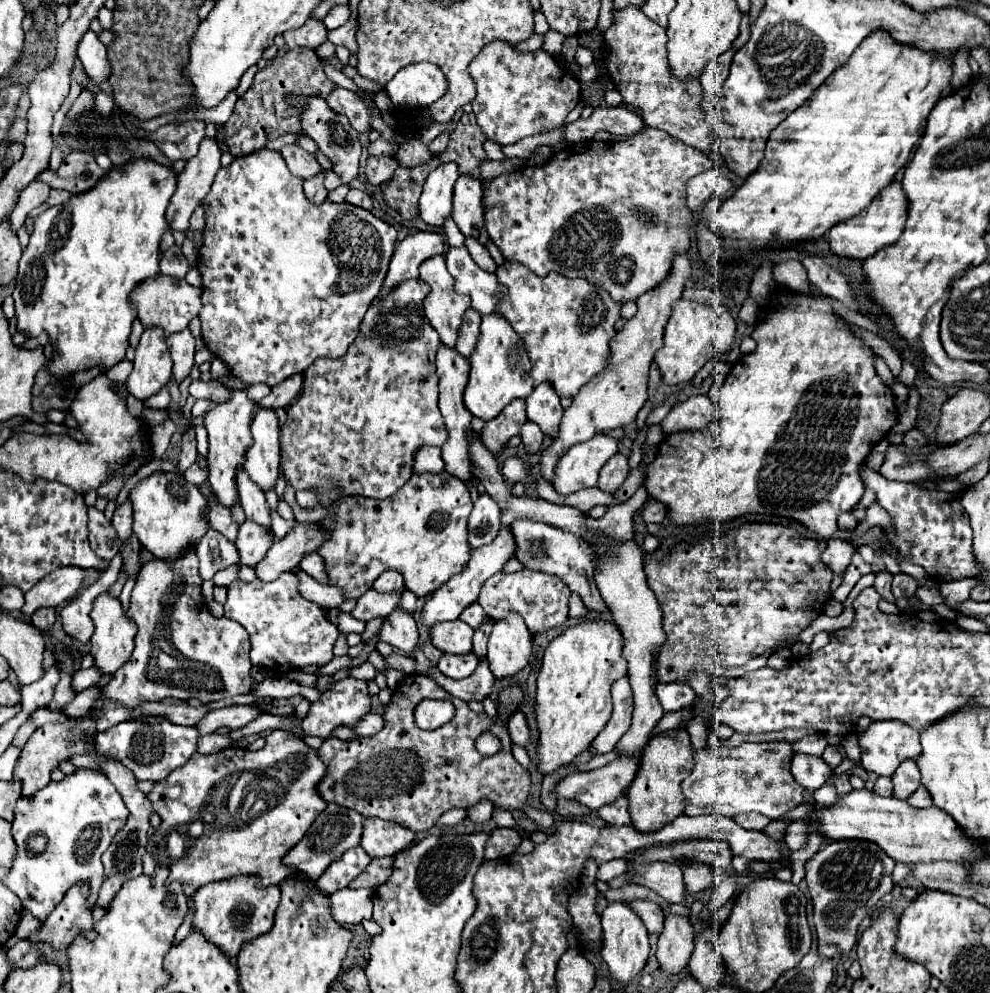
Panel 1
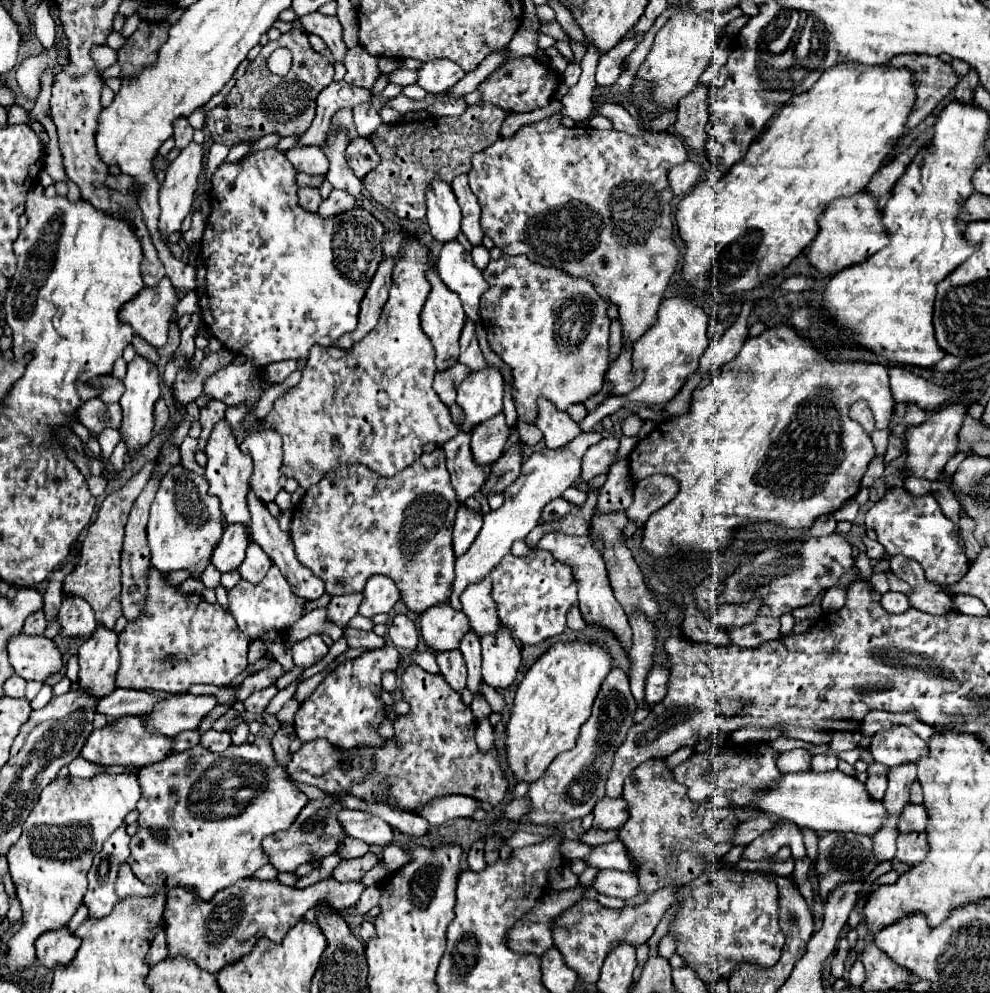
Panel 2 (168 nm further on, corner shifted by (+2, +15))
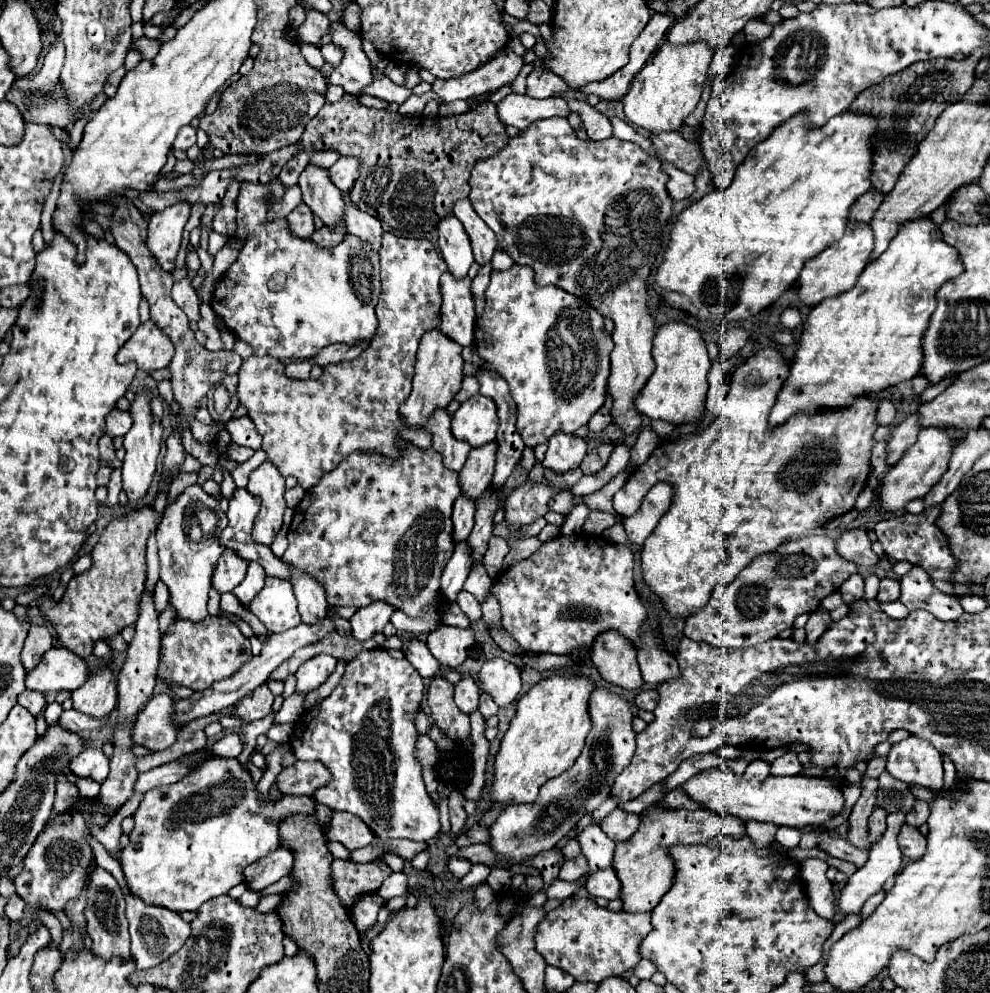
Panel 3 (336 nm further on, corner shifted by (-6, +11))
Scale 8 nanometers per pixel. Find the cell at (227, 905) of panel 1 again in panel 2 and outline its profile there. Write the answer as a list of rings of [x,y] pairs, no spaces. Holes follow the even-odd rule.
[[[247,878],[243,880],[243,886],[219,890],[211,900],[201,900],[195,892],[181,886],[171,888],[167,892],[167,906],[163,914],[169,956],[187,956],[195,960],[199,968],[219,972],[227,962],[235,962],[249,954],[261,936],[281,942],[289,928],[293,928],[297,920],[315,906],[329,904],[331,908],[349,908],[357,904],[363,888],[365,886],[361,882],[341,884],[329,878],[299,890],[275,880]]]

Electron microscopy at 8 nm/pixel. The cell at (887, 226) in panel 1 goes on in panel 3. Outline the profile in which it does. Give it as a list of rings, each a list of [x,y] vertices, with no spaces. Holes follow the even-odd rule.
[[[849,222],[845,236],[835,246],[827,248],[825,252],[821,252],[821,256],[809,260],[803,266],[803,270],[797,278],[797,296],[799,296],[801,304],[811,308],[811,306],[817,306],[825,298],[833,298],[833,296],[847,292],[857,282],[863,268],[867,266],[871,248],[873,248],[873,234],[871,234],[869,224]]]

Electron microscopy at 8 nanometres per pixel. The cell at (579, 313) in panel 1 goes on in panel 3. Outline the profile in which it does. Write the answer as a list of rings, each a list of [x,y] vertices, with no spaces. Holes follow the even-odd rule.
[[[515,264],[513,268],[509,268],[505,272],[491,272],[491,282],[489,282],[489,288],[485,292],[485,310],[481,314],[481,320],[479,318],[475,320],[475,334],[473,336],[475,336],[473,346],[477,348],[479,358],[485,360],[483,368],[497,372],[509,384],[511,398],[517,404],[517,422],[515,422],[515,426],[517,426],[517,432],[521,434],[525,446],[533,448],[537,444],[543,444],[557,432],[565,432],[565,434],[567,432],[575,432],[577,428],[585,426],[589,422],[589,418],[603,406],[605,388],[607,388],[607,376],[609,376],[609,354],[613,350],[611,336],[603,330],[603,316],[599,316],[599,312],[595,312],[595,308],[591,308],[585,300],[579,300],[577,296],[571,296],[569,292],[563,292],[561,288],[551,288],[551,286],[539,288],[539,286],[535,286],[533,276],[531,276],[531,268]]]

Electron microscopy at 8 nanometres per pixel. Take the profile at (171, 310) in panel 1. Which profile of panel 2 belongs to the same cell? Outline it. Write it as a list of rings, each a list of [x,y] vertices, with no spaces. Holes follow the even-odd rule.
[[[163,276],[157,286],[143,288],[135,298],[125,302],[119,312],[119,320],[129,322],[133,332],[159,348],[167,342],[167,330],[177,304],[179,290],[175,290],[171,280]]]

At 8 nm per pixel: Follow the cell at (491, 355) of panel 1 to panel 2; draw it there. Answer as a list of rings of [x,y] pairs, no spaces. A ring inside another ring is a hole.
[[[487,364],[483,370],[469,372],[457,388],[457,404],[465,412],[463,430],[473,430],[475,424],[489,420],[503,410],[505,380],[497,366]]]

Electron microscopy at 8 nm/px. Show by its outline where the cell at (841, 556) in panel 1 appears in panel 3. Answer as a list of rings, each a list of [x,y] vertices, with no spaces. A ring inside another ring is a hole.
[[[811,534],[811,536],[785,542],[777,550],[769,554],[761,554],[755,560],[751,560],[751,564],[747,564],[731,584],[715,586],[707,606],[685,622],[683,634],[695,642],[707,642],[719,648],[745,648],[751,644],[773,640],[777,638],[779,632],[793,628],[793,620],[799,614],[815,612],[825,596],[837,592],[839,586],[857,572],[859,572],[857,564],[843,560],[837,554],[833,538],[827,538],[823,534]]]

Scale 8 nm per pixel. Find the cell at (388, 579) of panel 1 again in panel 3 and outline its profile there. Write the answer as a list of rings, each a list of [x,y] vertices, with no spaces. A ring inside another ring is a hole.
[[[369,604],[367,608],[357,610],[351,618],[353,638],[359,642],[373,638],[385,628],[391,614],[393,614],[393,608],[389,604]]]

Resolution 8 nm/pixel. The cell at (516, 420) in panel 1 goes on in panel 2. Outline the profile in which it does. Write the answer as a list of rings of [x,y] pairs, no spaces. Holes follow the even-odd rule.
[[[499,412],[491,420],[485,420],[483,424],[477,424],[473,428],[473,438],[471,438],[471,450],[477,464],[491,464],[499,460],[507,448],[509,432],[511,430],[505,424],[503,412]]]

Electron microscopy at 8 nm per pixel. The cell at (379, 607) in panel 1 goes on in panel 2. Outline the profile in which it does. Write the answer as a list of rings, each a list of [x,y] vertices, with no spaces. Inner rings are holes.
[[[361,592],[345,594],[345,596],[333,596],[329,606],[327,606],[329,618],[343,628],[359,612],[361,602],[363,602],[363,594]]]

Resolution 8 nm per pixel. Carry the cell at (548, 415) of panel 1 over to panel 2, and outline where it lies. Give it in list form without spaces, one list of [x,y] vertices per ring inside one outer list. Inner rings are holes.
[[[539,396],[537,410],[539,412],[535,418],[535,426],[543,432],[547,448],[559,448],[561,444],[567,444],[581,434],[579,426],[569,418],[569,414],[559,410],[549,398]]]

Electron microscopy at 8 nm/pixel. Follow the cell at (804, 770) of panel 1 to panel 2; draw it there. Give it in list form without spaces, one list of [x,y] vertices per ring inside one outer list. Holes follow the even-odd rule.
[[[789,750],[779,754],[777,768],[787,774],[787,772],[809,772],[811,770],[811,754],[807,750]]]

